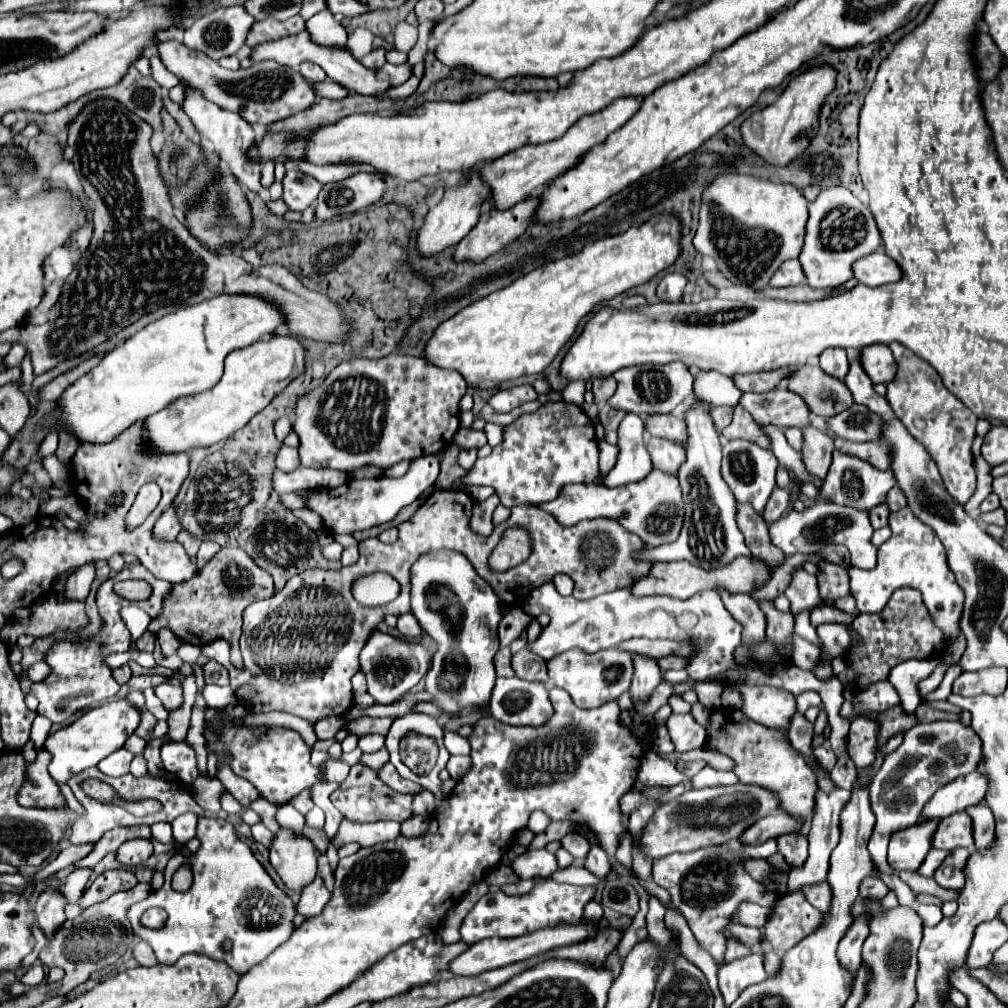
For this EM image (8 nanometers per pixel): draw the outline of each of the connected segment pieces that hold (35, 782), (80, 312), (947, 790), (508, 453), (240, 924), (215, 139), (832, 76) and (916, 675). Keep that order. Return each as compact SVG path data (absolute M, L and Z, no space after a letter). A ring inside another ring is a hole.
M38 750L36 760L26 764L26 780L20 786L16 794L16 802L24 808L48 808L58 810L66 806L66 798L60 792L60 786L50 780L50 774L46 772L46 756L44 750Z
M96 100L88 104L80 112L80 116L70 124L68 148L72 148L72 162L76 166L88 202L90 206L94 206L94 238L88 250L84 252L82 260L74 268L74 272L64 280L62 294L58 302L50 308L48 322L42 326L20 324L16 328L10 328L10 332L16 332L14 340L28 346L32 354L34 374L40 376L64 360L94 350L96 346L104 344L110 336L134 324L138 318L142 318L148 312L166 306L196 304L206 298L214 298L218 294L246 294L246 296L262 296L264 300L270 300L270 304L278 306L278 310L282 312L286 332L294 336L304 336L324 342L344 340L346 324L340 308L332 304L328 296L308 290L284 266L272 264L272 266L252 268L232 248L224 248L216 252L216 250L208 250L204 244L198 242L198 238L190 232L190 228L186 228L172 212L168 188L160 178L158 160L150 148L150 136L152 136L152 128L144 120L138 120L138 116L134 116L132 112L126 112L122 104L114 104L114 100Z
M970 772L966 776L960 776L958 780L952 780L934 794L934 798L926 804L920 820L946 818L952 812L976 806L984 800L986 792L988 792L988 778L984 774Z
M564 400L542 404L534 414L524 414L510 426L506 426L506 440L492 450L488 458L478 458L476 464L468 470L466 476L460 478L462 488L468 486L492 486L500 496L500 502L508 508L518 504L542 504L550 502L558 496L560 486L564 484L596 484L604 486L604 476L598 466L598 444L594 436L594 426L590 418L576 404L568 404Z
M198 818L196 838L200 840L200 848L190 856L194 884L188 892L174 892L170 888L170 876L186 862L180 854L180 844L172 838L170 823L158 822L150 826L152 838L170 844L174 854L164 870L164 886L158 892L150 892L150 896L138 904L134 904L128 912L130 922L134 924L134 934L146 940L160 964L174 964L184 954L202 954L212 960L222 960L238 974L248 972L252 966L260 964L276 950L284 940L292 934L294 906L292 900L276 888L272 878L266 874L262 864L254 858L252 850L238 838L236 828L222 818ZM156 906L168 912L168 920L162 928L146 928L138 926L142 912L146 908ZM224 940L232 940L232 950L222 952L220 944Z
M186 82L182 84L184 90L186 90L186 98L184 98L184 112L190 116L190 120L194 122L196 130L202 132L216 148L216 154L220 156L220 160L228 162L232 174L238 178L238 182L252 190L252 192L260 192L260 164L254 164L246 158L246 150L250 148L250 144L254 144L254 130L252 126L242 118L238 116L236 112L228 112L224 108L220 108L218 104L210 102L204 98L204 94L196 88L190 88Z
M830 64L812 66L800 76L794 76L790 84L784 88L784 92L776 98L776 102L772 102L770 106L766 106L764 110L752 114L748 120L742 122L740 134L744 144L762 160L766 160L770 166L784 168L790 162L794 162L808 150L810 142L818 134L820 108L826 102L828 94L834 92L836 76L838 72Z
M936 658L932 660L908 660L902 662L890 670L889 682L895 687L902 706L906 712L914 712L918 708L920 694L918 694L918 682L924 680L934 672L938 666Z

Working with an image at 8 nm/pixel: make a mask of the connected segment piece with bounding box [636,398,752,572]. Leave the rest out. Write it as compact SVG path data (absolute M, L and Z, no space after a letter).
M704 400L692 402L692 406L686 412L686 460L678 468L678 480L684 494L684 508L686 518L682 532L676 542L658 546L658 548L646 548L636 554L636 560L686 560L702 570L714 570L724 568L738 556L752 558L748 546L744 544L744 536L736 524L736 500L728 488L728 484L722 480L720 474L720 460L722 460L722 442L720 432L714 426L714 420L710 416L712 406Z

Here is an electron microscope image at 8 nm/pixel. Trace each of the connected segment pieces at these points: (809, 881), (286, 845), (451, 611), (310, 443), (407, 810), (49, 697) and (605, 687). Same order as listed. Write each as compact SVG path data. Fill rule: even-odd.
M834 788L834 792L830 792L830 794L824 794L822 790L818 790L816 812L814 812L814 818L810 822L810 834L808 834L808 860L802 866L796 866L796 868L790 870L788 884L786 884L786 894L798 892L804 886L814 886L814 884L826 882L826 876L828 876L828 870L830 870L830 854L836 848L838 836L840 836L840 812L850 798L851 791L848 790Z
M280 828L270 846L270 864L294 892L302 892L316 878L316 848L304 836L294 836L290 830Z
M436 550L418 558L410 578L412 614L438 646L424 678L426 690L434 694L434 702L446 714L486 706L496 680L492 658L500 646L498 624L502 612L498 598L494 598L492 588L476 574L470 560L456 550Z
M388 354L378 360L342 362L310 396L298 400L294 432L300 438L300 464L340 472L354 472L362 466L386 470L400 460L438 454L458 432L458 402L466 390L458 372L434 368L424 358Z
M354 764L348 778L342 782L342 786L332 792L332 804L342 812L346 820L352 822L378 822L378 820L396 820L404 822L412 816L412 796L410 794L398 794L390 790L374 770L370 770L364 764Z
M132 566L132 568L124 568L120 570L114 578L108 578L106 582L102 582L102 586L98 588L96 592L96 604L98 612L104 620L104 628L100 632L98 638L86 642L86 644L70 644L70 642L58 642L54 644L54 648L50 650L50 654L46 656L46 662L52 666L52 674L38 682L38 684L32 684L32 690L36 694L36 698L40 700L40 706L38 706L38 714L50 718L54 724L60 724L64 722L70 714L74 714L76 710L80 708L86 708L86 706L98 706L102 700L114 696L118 690L120 690L120 684L112 678L112 672L110 668L104 664L102 656L104 654L110 654L110 652L126 652L130 648L130 632L120 616L120 610L130 604L128 600L120 598L112 586L118 582L118 580L126 580L126 578L142 578L146 580L150 586L152 586L152 596L144 602L138 602L140 608L144 612L148 612L152 618L158 616L160 612L160 606L162 606L162 600L166 596L166 592L170 590L170 584L166 584L164 580L158 580L156 576L152 576L144 566ZM68 698L70 702L66 706L60 706L62 700Z
M568 650L552 660L548 660L548 676L554 686L566 690L572 698L572 702L580 708L598 708L606 702L618 700L624 692L628 692L632 684L634 674L634 662L628 652L602 650L596 654L582 654L578 650Z

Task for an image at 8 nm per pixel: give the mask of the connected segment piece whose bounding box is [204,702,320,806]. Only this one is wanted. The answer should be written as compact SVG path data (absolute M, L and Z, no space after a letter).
M242 702L226 706L224 712L228 714L228 718L224 722L220 738L210 734L208 730L204 732L208 738L208 750L228 750L234 756L234 760L228 764L234 770L234 774L250 780L268 802L282 806L294 796L298 796L304 788L316 784L320 770L310 764L310 750L306 748L302 736L296 730L272 728L272 726L262 728L238 726L234 718L246 714L246 710L242 710Z

